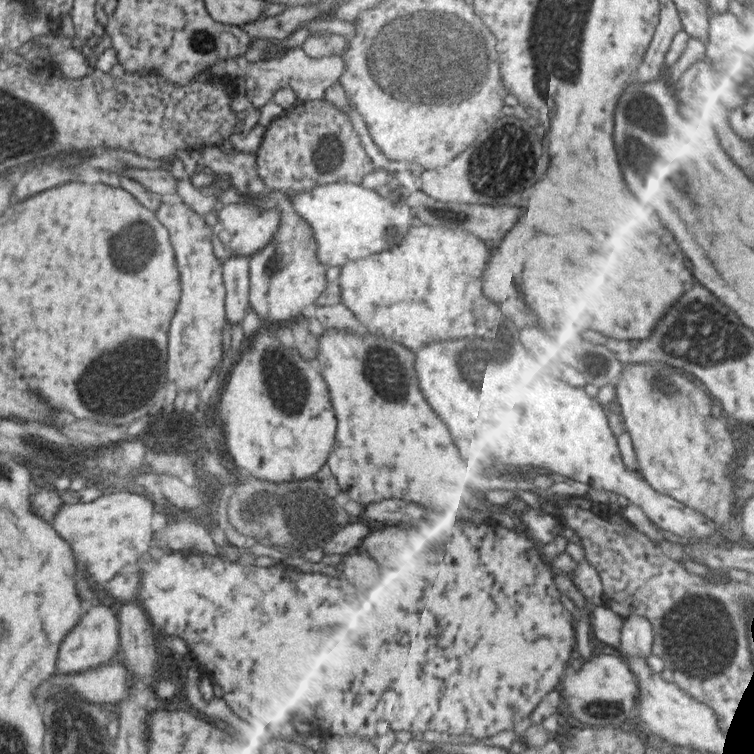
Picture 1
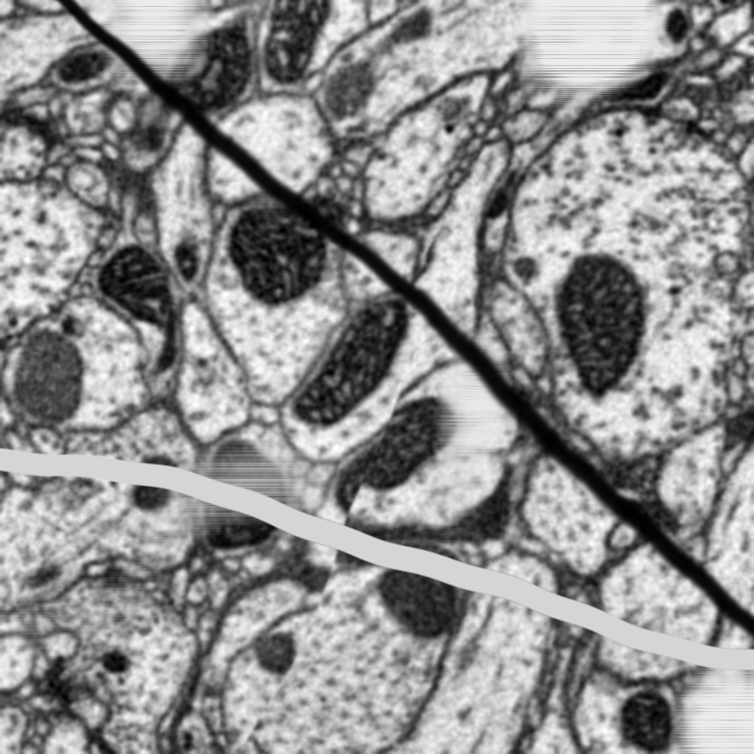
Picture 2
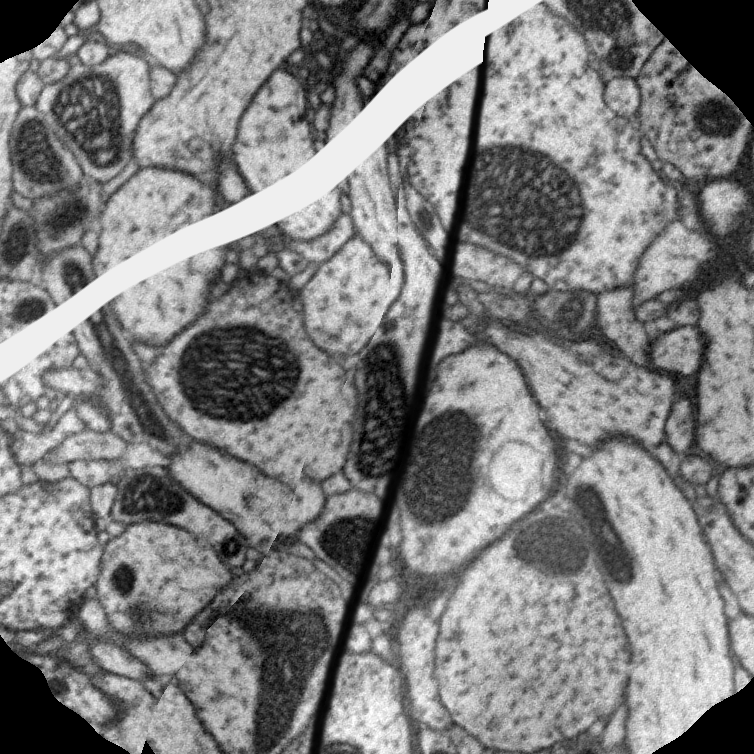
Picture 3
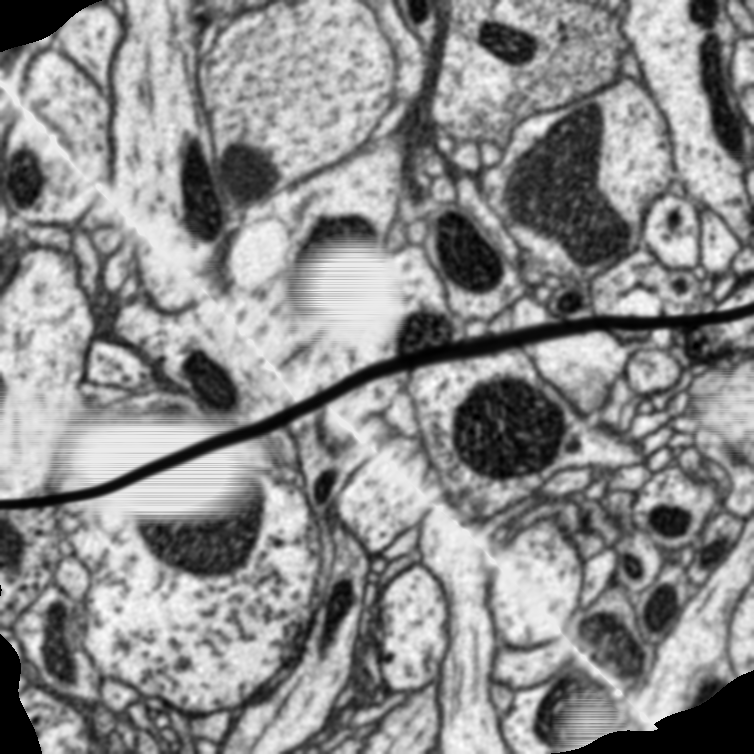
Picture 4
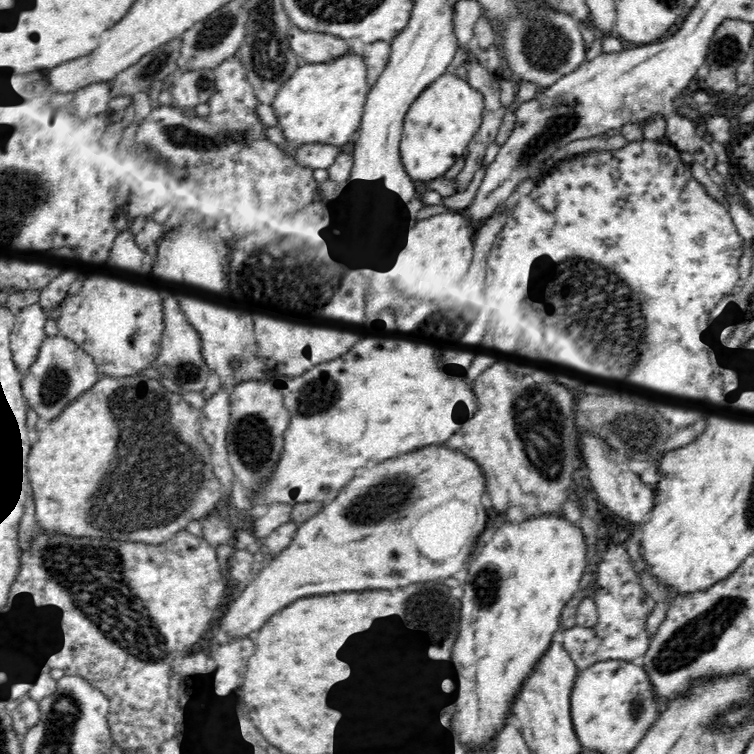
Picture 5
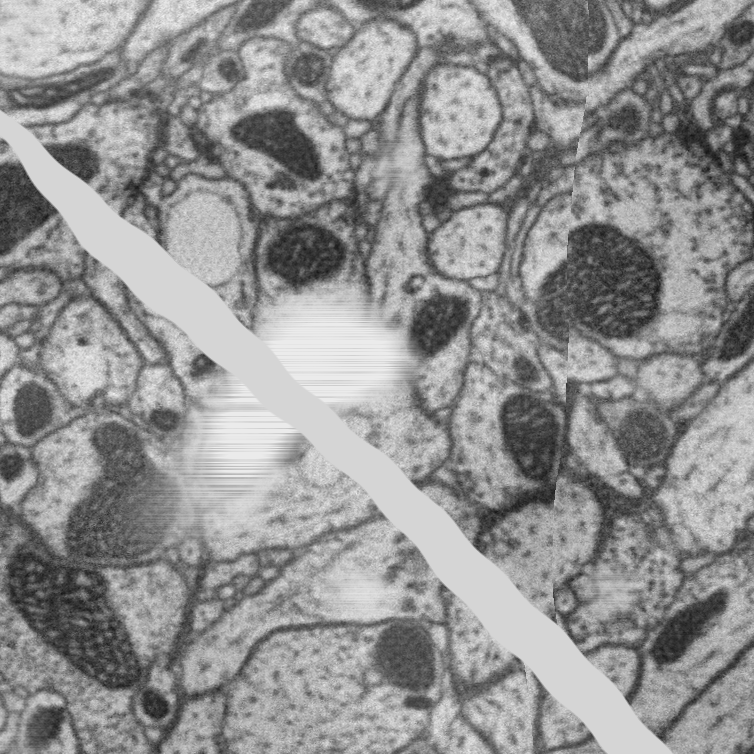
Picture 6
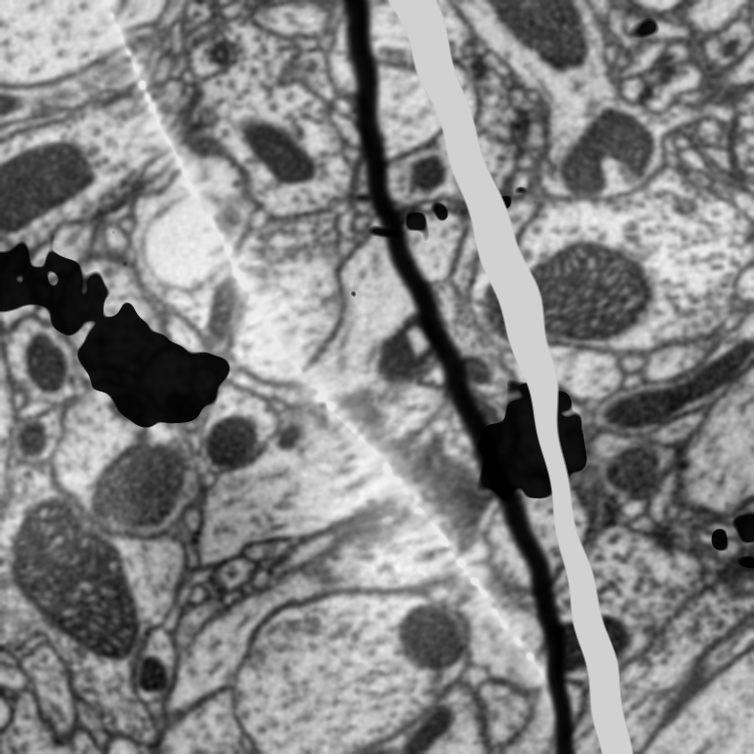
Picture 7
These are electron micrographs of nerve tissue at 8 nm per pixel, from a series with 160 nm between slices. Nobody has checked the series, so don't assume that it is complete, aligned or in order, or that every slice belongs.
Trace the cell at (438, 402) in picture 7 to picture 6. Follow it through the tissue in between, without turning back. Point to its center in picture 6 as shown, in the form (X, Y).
(426, 331)

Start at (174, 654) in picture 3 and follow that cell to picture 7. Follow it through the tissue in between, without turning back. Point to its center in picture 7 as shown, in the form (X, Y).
(40, 361)

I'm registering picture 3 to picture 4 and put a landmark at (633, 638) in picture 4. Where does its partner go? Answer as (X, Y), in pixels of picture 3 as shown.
(46, 185)

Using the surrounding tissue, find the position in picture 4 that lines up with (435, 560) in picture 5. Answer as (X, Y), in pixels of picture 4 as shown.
(256, 225)

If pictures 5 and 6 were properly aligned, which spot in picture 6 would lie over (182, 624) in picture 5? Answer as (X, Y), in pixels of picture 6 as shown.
(157, 655)

